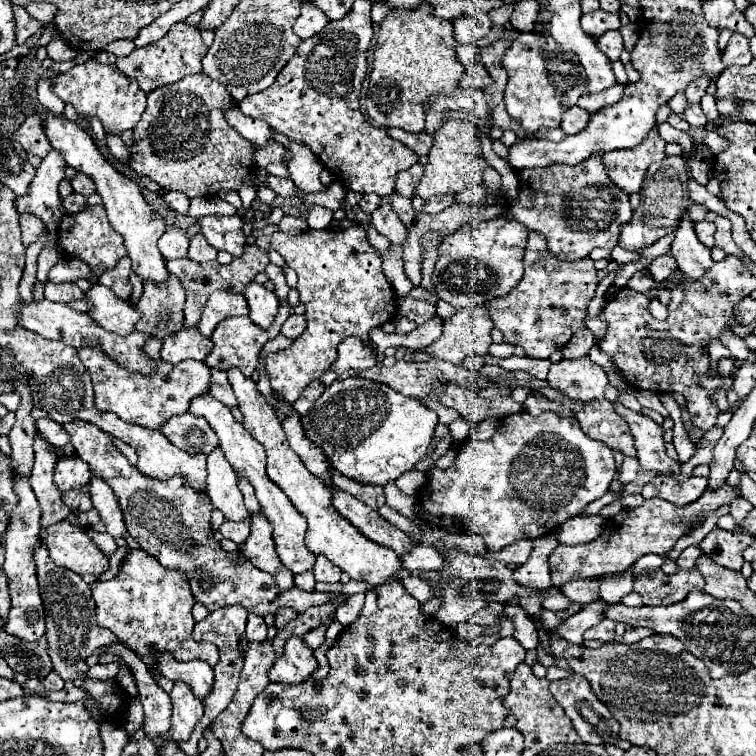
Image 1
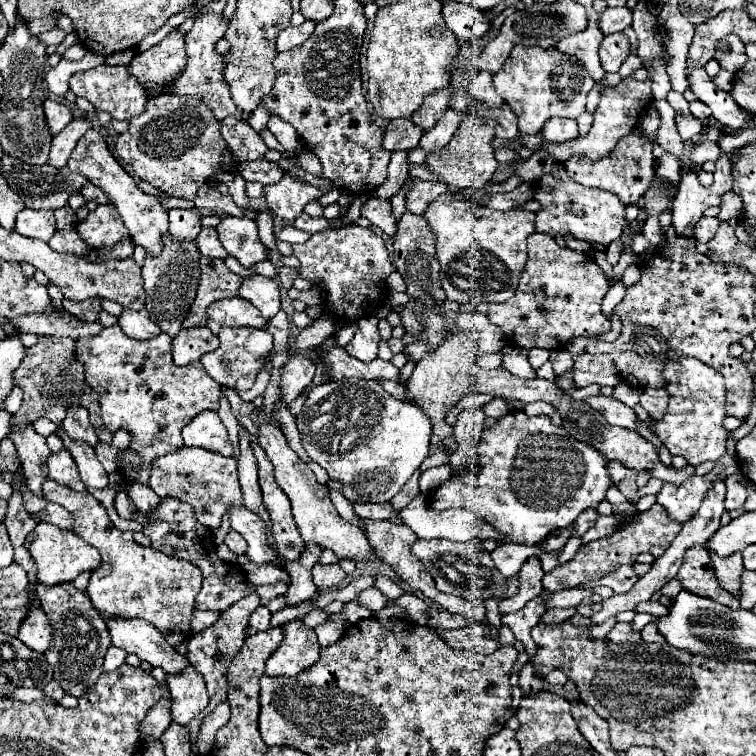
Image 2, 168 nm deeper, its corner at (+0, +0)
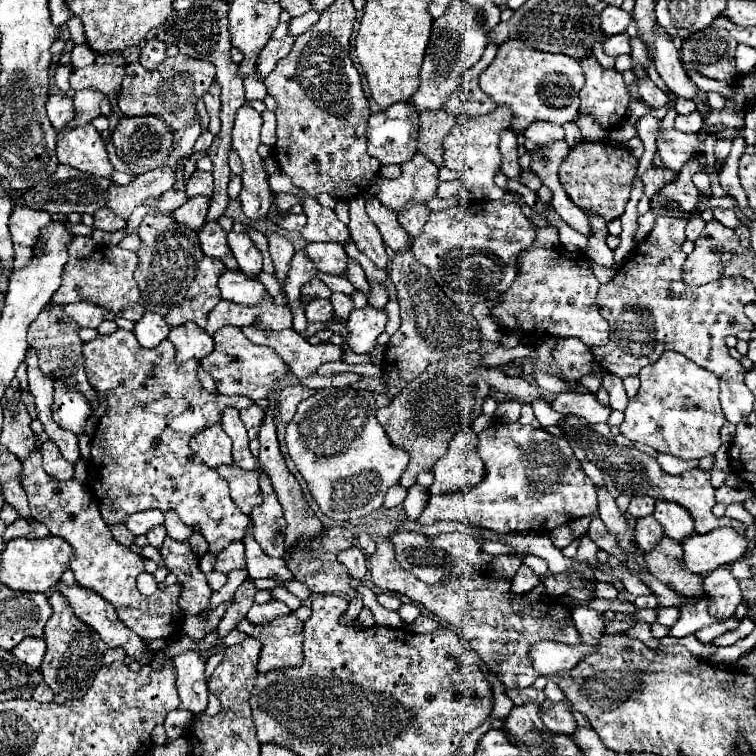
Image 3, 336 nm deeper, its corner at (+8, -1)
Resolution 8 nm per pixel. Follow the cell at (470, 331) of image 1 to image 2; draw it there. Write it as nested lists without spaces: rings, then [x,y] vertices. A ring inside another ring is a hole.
[[[462,331],[454,333],[450,339],[446,339],[432,357],[422,357],[416,367],[412,377],[406,383],[406,403],[418,405],[428,413],[432,421],[432,443],[430,443],[430,455],[424,459],[420,465],[420,471],[426,471],[430,467],[446,465],[450,461],[450,455],[456,451],[456,439],[454,439],[454,429],[446,421],[446,411],[454,405],[464,401],[468,395],[472,395],[474,387],[472,381],[476,377],[476,367],[474,367],[474,357],[478,353],[478,333]],[[438,437],[438,439],[436,439]]]

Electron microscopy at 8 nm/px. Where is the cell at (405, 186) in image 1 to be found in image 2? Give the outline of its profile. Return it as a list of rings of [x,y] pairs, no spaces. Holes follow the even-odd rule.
[[[410,179],[410,191],[406,197],[406,211],[414,213],[414,215],[424,215],[426,207],[438,197],[440,197],[440,183]]]

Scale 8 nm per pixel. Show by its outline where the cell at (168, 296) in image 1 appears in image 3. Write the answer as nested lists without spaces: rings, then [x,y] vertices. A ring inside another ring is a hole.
[[[166,212],[166,214],[146,216],[138,228],[138,236],[142,240],[142,246],[138,250],[140,262],[134,272],[134,278],[144,298],[144,310],[166,316],[168,308],[184,302],[188,286],[192,284],[192,278],[204,256],[200,250],[196,230],[188,226],[180,226],[172,218],[172,214]]]

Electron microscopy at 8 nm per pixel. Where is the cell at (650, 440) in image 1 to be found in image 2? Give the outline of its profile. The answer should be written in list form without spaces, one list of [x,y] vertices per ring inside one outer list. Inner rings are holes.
[[[596,395],[596,397],[588,397],[586,403],[588,403],[592,409],[600,411],[610,425],[620,425],[620,427],[626,427],[626,429],[634,429],[634,431],[636,431],[636,421],[638,421],[638,417],[634,415],[634,411],[632,411],[630,407],[626,407],[624,403],[616,401],[614,397]]]

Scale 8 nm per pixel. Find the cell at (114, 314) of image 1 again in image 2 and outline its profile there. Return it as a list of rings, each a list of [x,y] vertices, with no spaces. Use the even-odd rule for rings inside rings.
[[[124,309],[118,325],[124,329],[124,333],[132,339],[152,339],[158,337],[162,333],[162,329],[148,317],[148,311],[132,311],[132,309]]]

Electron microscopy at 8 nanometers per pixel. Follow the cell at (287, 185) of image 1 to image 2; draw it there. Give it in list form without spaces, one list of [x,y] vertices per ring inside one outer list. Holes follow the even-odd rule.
[[[256,159],[256,161],[244,161],[240,163],[240,175],[246,181],[258,181],[262,185],[276,183],[284,177],[284,171],[280,169],[278,163],[270,163],[266,159]]]

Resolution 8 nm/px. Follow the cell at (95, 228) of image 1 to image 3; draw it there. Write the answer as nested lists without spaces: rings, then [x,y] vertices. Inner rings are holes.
[[[100,208],[94,214],[94,228],[104,230],[104,232],[118,232],[126,228],[126,220],[118,218],[114,212],[110,212],[108,208]]]

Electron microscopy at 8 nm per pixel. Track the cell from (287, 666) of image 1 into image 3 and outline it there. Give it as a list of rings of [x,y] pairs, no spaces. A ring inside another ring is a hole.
[[[294,614],[274,618],[264,626],[252,626],[248,620],[242,620],[236,624],[236,628],[258,638],[264,644],[258,660],[258,672],[298,666],[302,662],[304,624]]]

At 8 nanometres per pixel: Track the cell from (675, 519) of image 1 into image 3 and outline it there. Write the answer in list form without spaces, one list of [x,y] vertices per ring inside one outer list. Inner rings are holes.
[[[644,516],[644,518],[636,518],[636,526],[634,526],[634,542],[638,544],[638,548],[642,552],[654,550],[656,542],[660,542],[660,538],[664,536],[662,526],[656,522],[654,516]]]

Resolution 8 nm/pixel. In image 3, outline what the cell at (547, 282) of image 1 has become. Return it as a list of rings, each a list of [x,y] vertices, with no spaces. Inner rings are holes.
[[[528,248],[518,258],[518,276],[508,288],[508,292],[490,308],[490,318],[498,324],[502,334],[514,336],[524,344],[538,344],[546,336],[560,338],[580,338],[586,346],[604,346],[608,344],[610,326],[600,316],[596,306],[600,282],[592,274],[590,258],[582,252],[564,252],[564,250],[548,250],[548,248]]]

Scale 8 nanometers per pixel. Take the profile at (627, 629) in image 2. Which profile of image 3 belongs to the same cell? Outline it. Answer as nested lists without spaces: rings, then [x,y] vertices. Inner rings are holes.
[[[636,622],[636,624],[634,624],[630,630],[626,630],[624,634],[628,634],[628,638],[636,638],[636,640],[644,642],[644,644],[650,646],[650,648],[656,646],[656,640],[654,640],[652,634],[650,634],[650,624],[646,624],[646,622]]]

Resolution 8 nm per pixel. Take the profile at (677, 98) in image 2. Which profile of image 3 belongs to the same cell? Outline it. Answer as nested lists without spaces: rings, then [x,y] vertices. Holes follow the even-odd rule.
[[[638,80],[640,84],[640,94],[644,98],[644,102],[652,108],[666,108],[668,106],[668,94],[662,92],[652,80]]]

